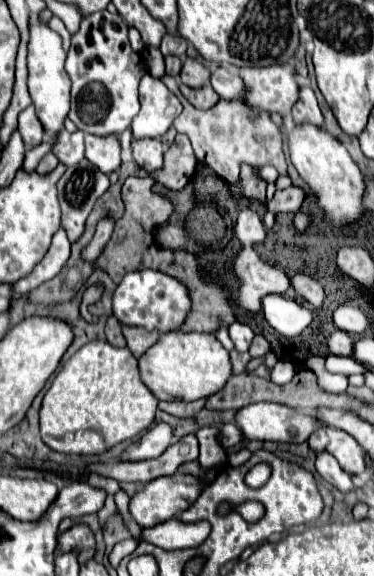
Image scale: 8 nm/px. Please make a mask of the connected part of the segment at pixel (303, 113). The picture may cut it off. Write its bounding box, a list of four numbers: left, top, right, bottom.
[292,86,324,128]

